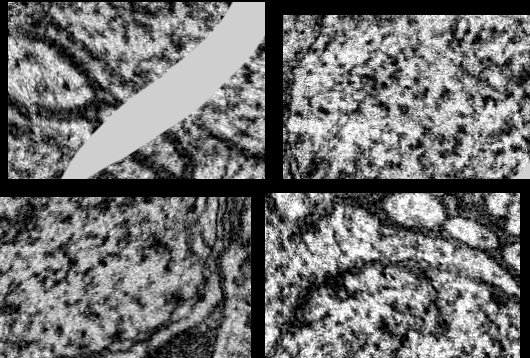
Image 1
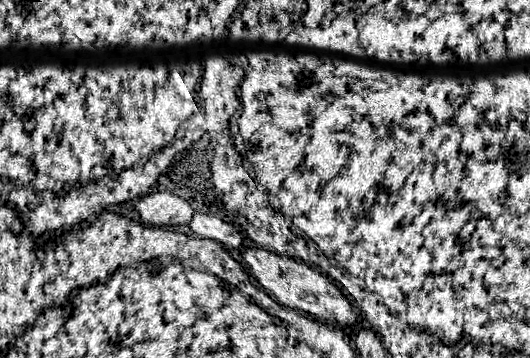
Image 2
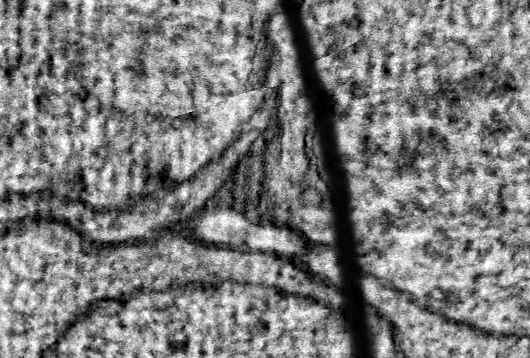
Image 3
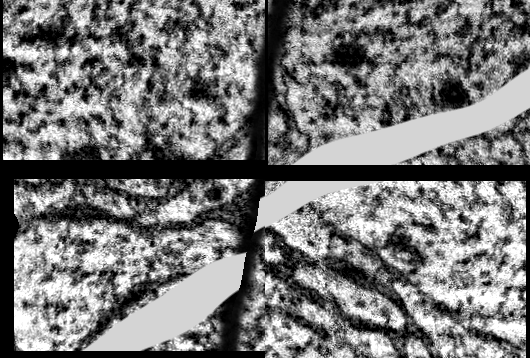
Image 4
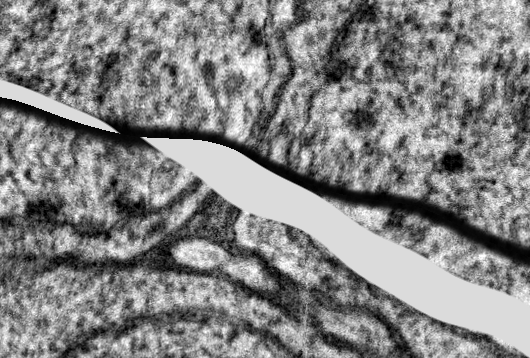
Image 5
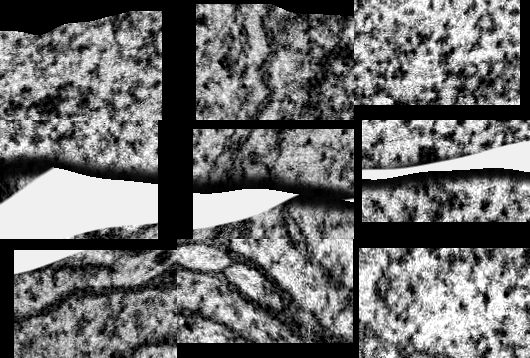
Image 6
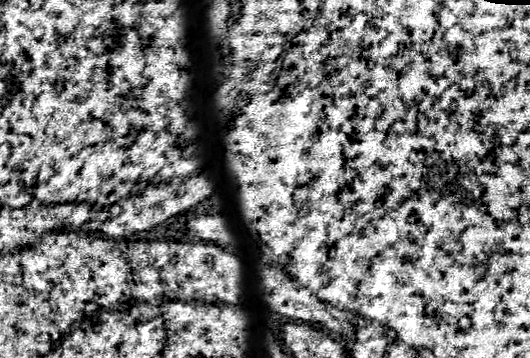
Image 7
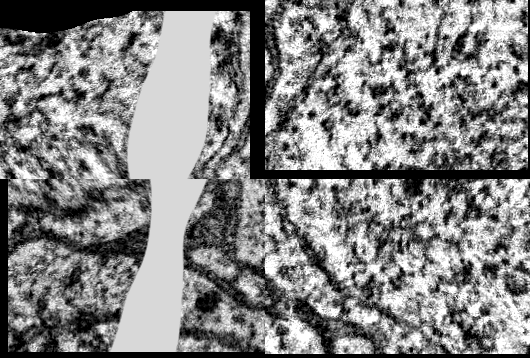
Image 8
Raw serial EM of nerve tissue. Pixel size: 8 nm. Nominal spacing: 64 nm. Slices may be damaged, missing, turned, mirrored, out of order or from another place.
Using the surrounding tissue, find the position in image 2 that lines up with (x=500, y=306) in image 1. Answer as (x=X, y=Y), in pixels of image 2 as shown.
(x=230, y=296)

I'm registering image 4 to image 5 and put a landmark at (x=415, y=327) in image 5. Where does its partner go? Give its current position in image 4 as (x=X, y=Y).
(x=427, y=317)

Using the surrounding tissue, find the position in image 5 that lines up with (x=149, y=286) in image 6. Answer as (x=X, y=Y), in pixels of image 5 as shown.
(x=142, y=263)

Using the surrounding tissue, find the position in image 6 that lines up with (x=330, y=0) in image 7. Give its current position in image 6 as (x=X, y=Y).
(x=344, y=34)

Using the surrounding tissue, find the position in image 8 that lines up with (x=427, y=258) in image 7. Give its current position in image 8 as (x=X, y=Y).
(x=435, y=262)

